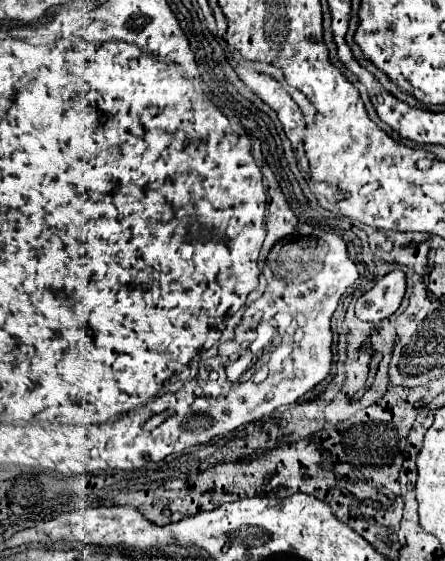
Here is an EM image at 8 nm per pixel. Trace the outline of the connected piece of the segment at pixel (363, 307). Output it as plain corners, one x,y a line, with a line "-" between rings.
395,269
381,277
375,287
363,293
355,303
355,315
363,321
381,321
393,315
405,295
405,273

